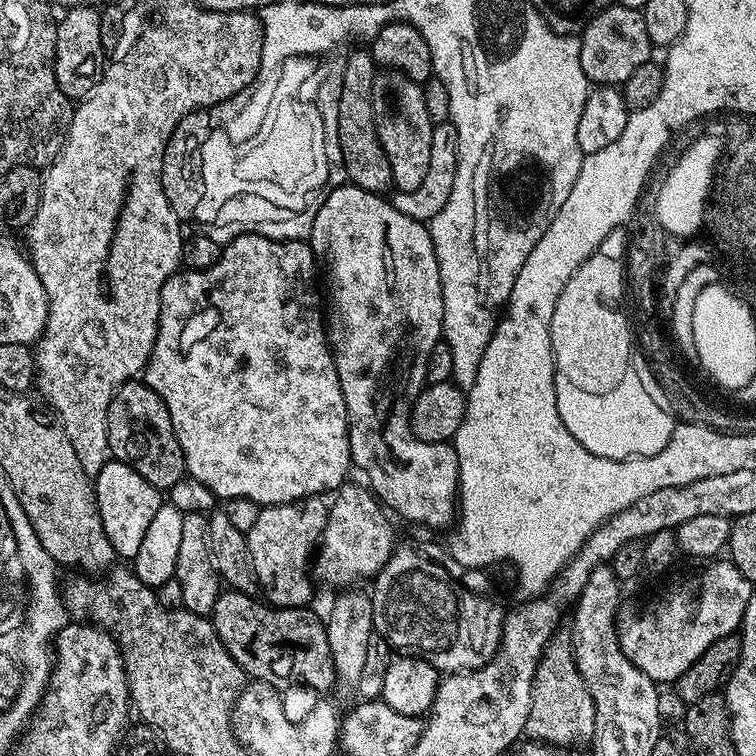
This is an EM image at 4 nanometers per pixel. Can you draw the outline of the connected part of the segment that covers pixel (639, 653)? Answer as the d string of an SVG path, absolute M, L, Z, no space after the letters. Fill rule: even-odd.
M712 562L701 567L704 568L701 572L694 573L665 596L656 596L644 605L621 607L620 615L616 618L616 633L622 650L626 658L630 658L630 662L634 662L634 666L638 666L638 670L656 681L657 685L671 685L679 676L686 674L686 670L690 670L690 666L694 666L694 662L698 662L698 658L702 658L702 654L706 654L706 650L710 650L718 638L733 635L743 625L746 606L754 595L753 581L745 578L742 570L735 568L731 562L720 563Z

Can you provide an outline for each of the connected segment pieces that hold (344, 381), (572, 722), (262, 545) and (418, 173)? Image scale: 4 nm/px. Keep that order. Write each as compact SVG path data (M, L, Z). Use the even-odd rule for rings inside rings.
M347 182L336 189L326 198L322 210L314 218L314 226L310 243L312 252L317 261L328 271L328 296L332 299L332 308L336 317L331 317L331 327L327 329L328 347L332 349L332 361L338 370L338 382L342 386L342 398L346 402L348 411L348 437L350 438L350 454L352 463L364 471L363 479L367 487L371 488L376 499L389 513L401 516L404 520L413 520L416 524L429 524L432 528L444 528L450 525L458 516L458 490L459 490L459 460L451 443L427 444L412 434L412 407L418 394L426 387L430 376L430 361L434 346L442 338L444 330L444 299L442 298L442 282L438 270L438 258L434 250L434 242L429 225L422 220L415 220L396 209L395 203L383 195L367 192L357 184Z
M557 634L544 648L530 698L530 714L526 718L525 733L533 741L554 744L557 748L575 749L576 744L591 745L596 729L596 707L582 674L578 674L572 642L567 635Z
M320 498L261 507L258 522L254 522L254 527L246 535L256 582L269 605L278 608L311 605L312 580L308 577L308 568L310 572L314 549L321 543L324 528L328 525L328 510L329 505Z
M377 71L372 83L372 105L382 150L386 150L386 158L390 158L390 174L395 191L407 194L418 190L426 179L426 170L430 170L430 142L434 127L426 110L423 87L401 72Z

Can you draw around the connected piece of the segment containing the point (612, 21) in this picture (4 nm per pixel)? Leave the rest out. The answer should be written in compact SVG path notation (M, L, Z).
M613 2L588 23L580 41L582 74L593 84L624 84L654 53L650 34L646 34L646 22L641 9L627 8Z

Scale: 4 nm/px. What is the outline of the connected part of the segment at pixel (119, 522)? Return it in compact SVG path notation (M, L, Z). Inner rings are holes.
M109 458L102 470L98 470L94 487L102 526L106 530L106 538L110 538L110 546L121 561L134 561L138 550L141 549L142 538L161 506L161 489L150 486L150 482L146 482L146 478L138 474L138 470L115 458Z

